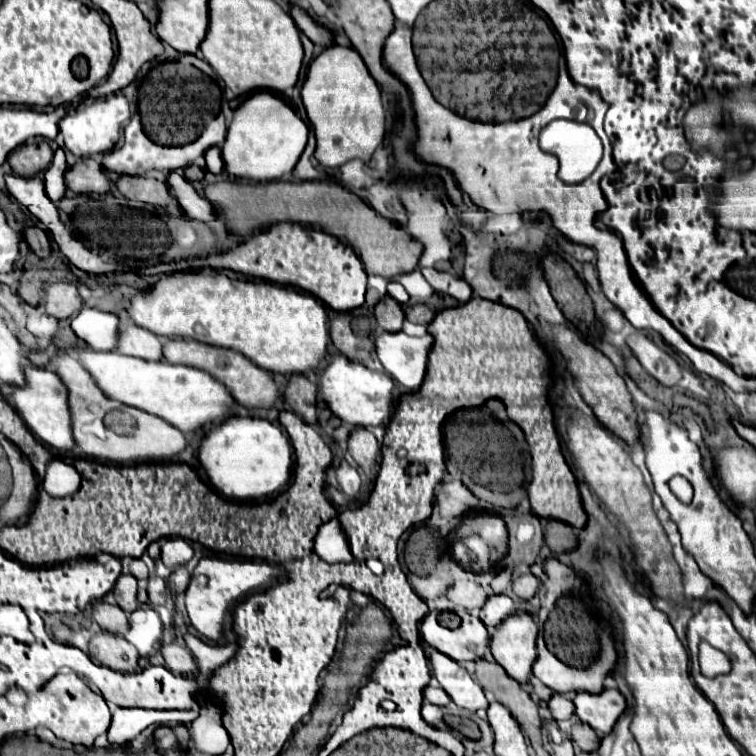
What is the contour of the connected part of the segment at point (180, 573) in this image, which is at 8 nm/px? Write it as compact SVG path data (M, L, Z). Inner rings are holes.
M177 566L177 568L173 570L171 578L169 578L169 584L173 586L175 594L181 594L181 592L185 592L185 588L187 588L189 580L191 580L191 574L189 574L189 570L187 570L185 566Z

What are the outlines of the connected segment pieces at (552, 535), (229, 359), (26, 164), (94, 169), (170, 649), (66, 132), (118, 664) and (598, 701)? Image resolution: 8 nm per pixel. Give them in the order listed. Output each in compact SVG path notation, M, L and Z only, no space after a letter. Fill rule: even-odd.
M545 520L545 542L555 554L571 552L577 548L577 536L573 528L557 520Z
M175 338L175 340L165 342L163 354L165 354L165 360L171 364L185 364L185 366L193 366L193 368L201 368L201 370L209 372L213 378L221 380L231 390L233 398L245 408L273 408L275 400L279 398L279 386L275 384L273 376L267 370L253 364L249 358L241 356L239 352L201 344L195 340Z
M35 140L31 146L21 146L9 156L9 164L13 168L13 174L21 178L33 178L47 170L47 164L53 158L53 150L43 140Z
M93 158L81 160L81 164L75 164L67 172L67 186L77 192L77 194L105 194L109 192L109 180L105 180L105 174L101 170L101 164L95 162Z
M163 644L161 654L165 658L165 666L173 672L173 674L181 674L181 676L195 676L197 670L197 662L191 656L189 650L185 650L183 646L177 644Z
M113 94L113 96L107 96L105 100L101 102L95 102L79 112L73 112L73 114L67 114L61 122L59 122L59 130L63 134L63 140L65 140L65 148L75 156L75 158L89 158L93 154L105 154L109 152L117 140L119 140L119 132L121 132L121 126L123 122L131 116L131 110L129 110L129 102L123 94Z
M99 632L89 642L89 656L99 656L101 662L107 662L115 672L137 672L139 670L139 652L133 644L129 644L123 636L105 638L105 632ZM105 640L105 642L101 642Z
M603 690L601 694L581 692L573 698L573 704L577 708L579 720L589 724L599 738L613 730L613 724L627 706L619 690Z

